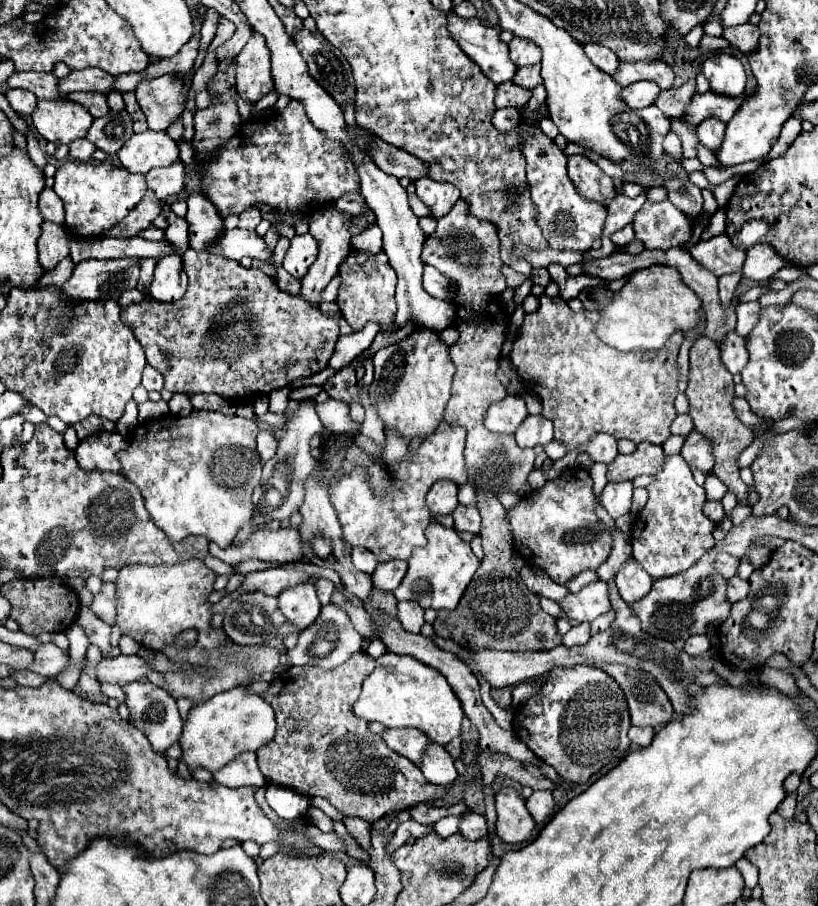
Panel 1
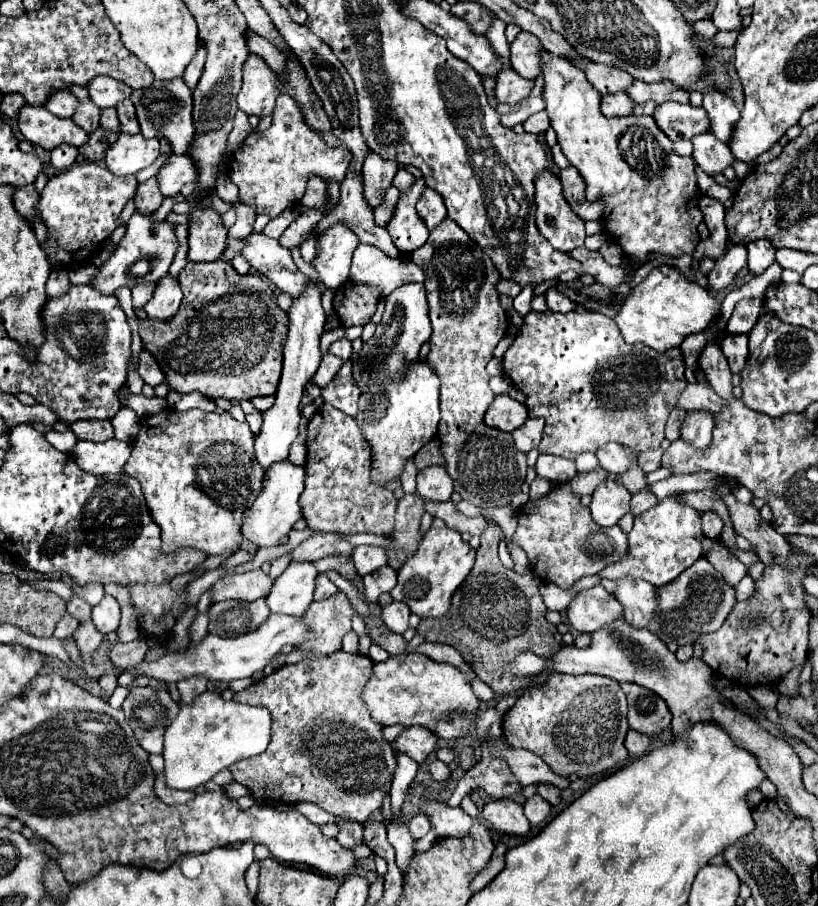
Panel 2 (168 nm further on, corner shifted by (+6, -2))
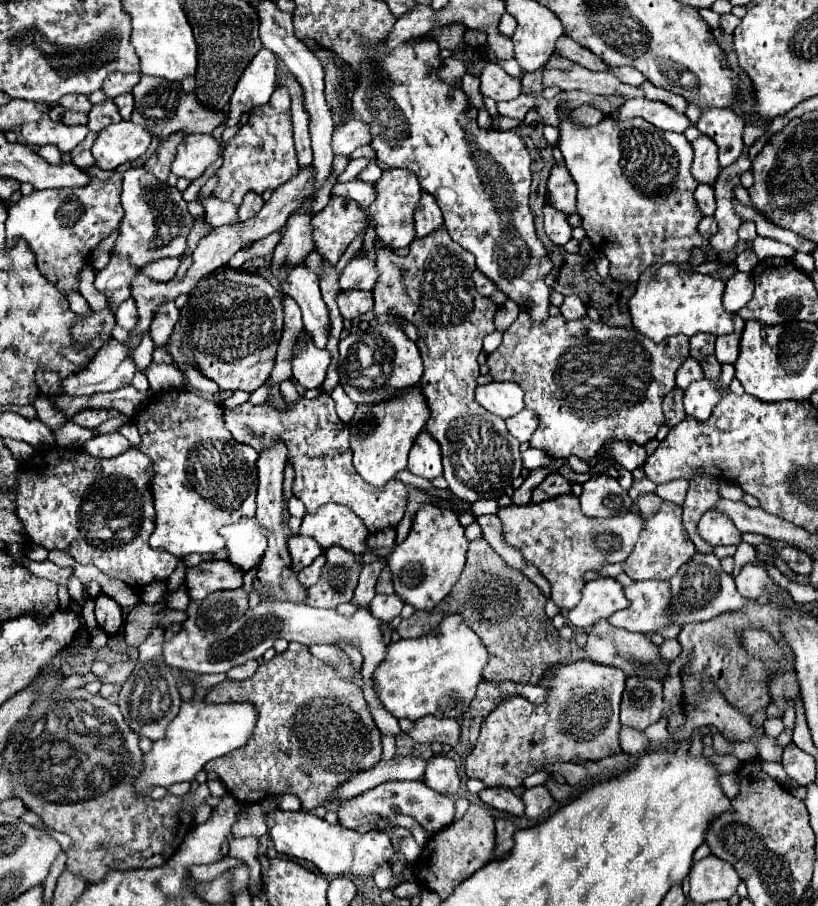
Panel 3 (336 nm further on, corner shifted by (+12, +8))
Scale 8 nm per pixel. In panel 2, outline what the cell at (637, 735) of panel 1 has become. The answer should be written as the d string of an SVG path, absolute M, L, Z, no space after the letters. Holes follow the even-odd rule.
M629 730L629 732L627 732L627 736L625 736L625 748L629 750L629 754L631 754L633 758L639 758L639 756L647 754L649 746L651 746L649 736L645 736L645 734L641 734L641 732L635 732L635 730Z

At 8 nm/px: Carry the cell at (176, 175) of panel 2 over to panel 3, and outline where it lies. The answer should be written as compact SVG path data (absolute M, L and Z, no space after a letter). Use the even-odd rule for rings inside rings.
M189 134L177 148L171 172L195 180L199 178L217 158L221 158L221 144L211 134Z

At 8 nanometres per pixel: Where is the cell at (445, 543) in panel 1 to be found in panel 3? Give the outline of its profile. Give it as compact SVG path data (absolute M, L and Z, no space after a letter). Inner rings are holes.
M423 504L415 516L407 538L395 546L387 564L393 572L395 594L405 598L417 610L433 610L441 602L465 568L465 554L469 540L463 534L463 526L457 514L449 508Z

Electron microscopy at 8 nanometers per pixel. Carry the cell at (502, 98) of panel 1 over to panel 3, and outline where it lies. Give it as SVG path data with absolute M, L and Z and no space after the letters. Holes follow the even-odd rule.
M553 58L545 64L543 88L547 86L559 86L561 90L583 90L583 92L605 94L605 96L621 96L625 100L645 96L641 86L635 88L629 84L623 84L611 72L585 70L583 66L577 66L567 58Z

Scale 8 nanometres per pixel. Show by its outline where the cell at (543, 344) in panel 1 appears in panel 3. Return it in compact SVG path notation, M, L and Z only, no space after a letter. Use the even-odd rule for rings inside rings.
M521 312L519 318L503 332L501 346L487 356L487 366L493 380L519 384L525 392L525 406L537 412L539 428L529 442L531 448L543 450L549 458L577 456L587 462L597 456L601 446L609 440L647 444L657 436L659 428L665 424L665 416L661 412L663 396L675 388L675 372L687 358L689 338L685 336L665 338L657 344L635 330L633 338L627 338L625 328L611 328L605 322L593 322L591 318L569 322L563 316L551 316L545 322L529 322L529 314ZM617 418L627 418L627 424L617 428Z

